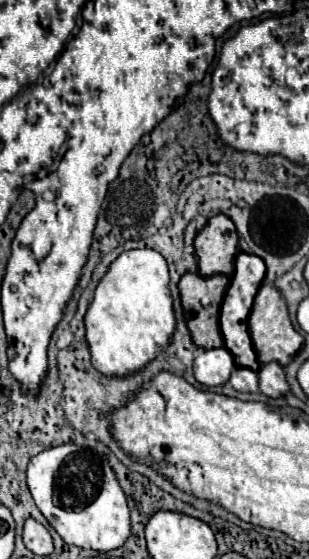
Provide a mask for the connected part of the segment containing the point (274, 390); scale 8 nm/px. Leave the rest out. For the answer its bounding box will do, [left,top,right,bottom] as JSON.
[258,362,288,398]

